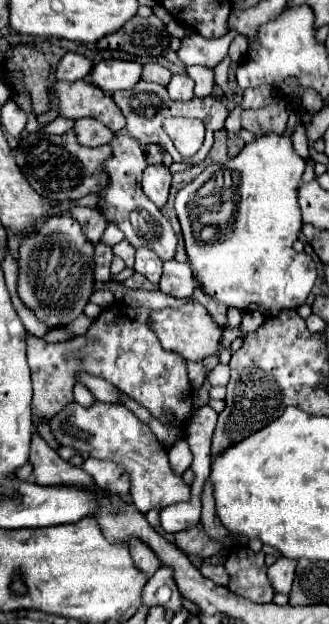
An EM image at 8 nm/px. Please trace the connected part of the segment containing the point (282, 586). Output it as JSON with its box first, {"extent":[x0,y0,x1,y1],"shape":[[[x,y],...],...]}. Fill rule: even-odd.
{"extent":[268,557,296,593],"shape":[[[282,557],[282,561],[276,561],[274,565],[268,567],[268,579],[270,585],[276,593],[290,593],[292,581],[294,581],[294,569],[296,569],[296,561]]]}

